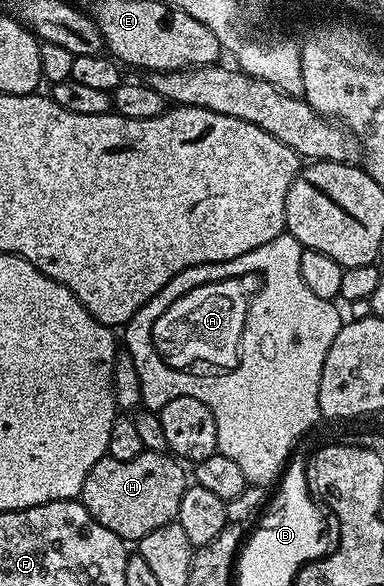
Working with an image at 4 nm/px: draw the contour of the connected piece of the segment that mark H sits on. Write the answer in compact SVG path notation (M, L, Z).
M146 451L126 461L106 455L91 467L91 475L87 475L83 483L79 500L94 519L107 527L107 531L126 542L136 543L143 535L151 535L155 527L176 521L186 488L186 466L168 452Z

